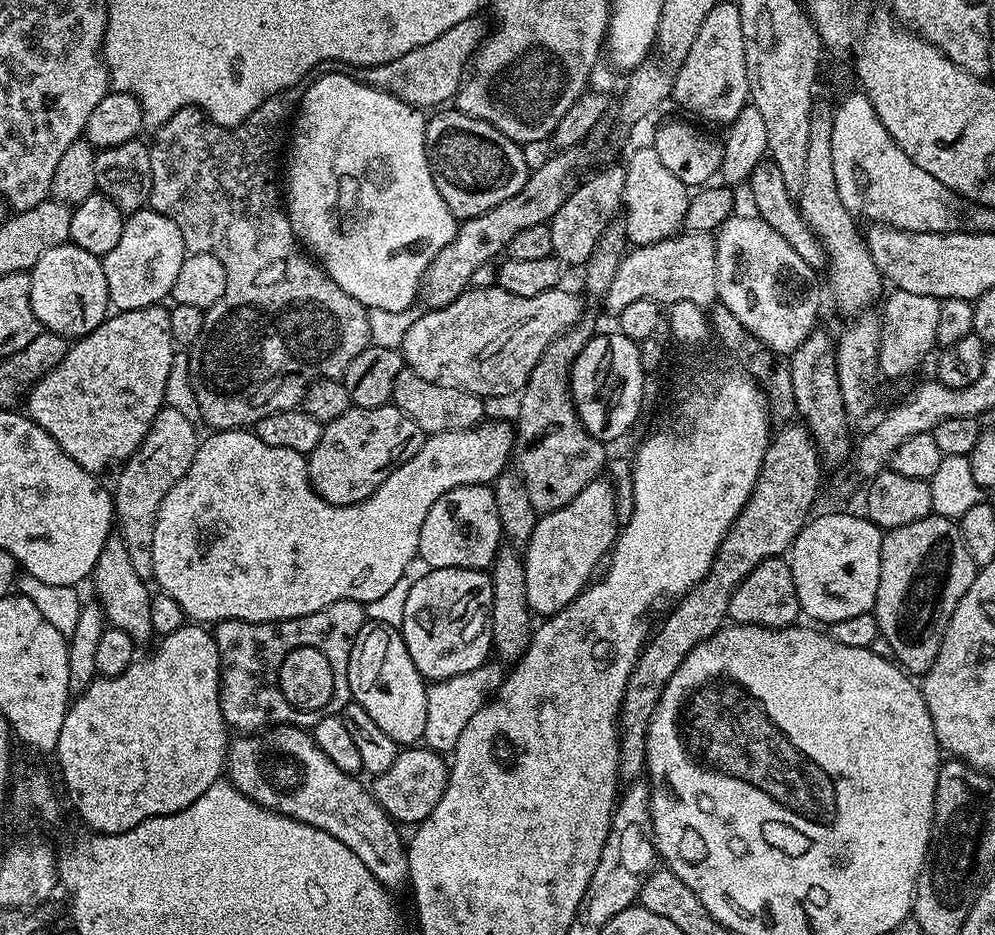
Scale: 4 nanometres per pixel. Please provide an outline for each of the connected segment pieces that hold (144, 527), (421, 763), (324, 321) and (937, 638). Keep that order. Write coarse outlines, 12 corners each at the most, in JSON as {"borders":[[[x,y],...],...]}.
{"borders":[[[161,408],[123,461],[114,528],[138,578],[154,577],[158,506],[201,441]],[[427,746],[397,751],[370,791],[401,825],[425,820],[449,765]],[[298,83],[150,140],[148,204],[226,270],[189,378],[209,429],[300,408],[369,348],[276,163]],[[959,523],[883,533],[874,615],[923,674],[977,571]]]}

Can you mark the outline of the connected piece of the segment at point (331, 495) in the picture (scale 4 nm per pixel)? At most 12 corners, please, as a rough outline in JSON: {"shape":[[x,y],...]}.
{"shape":[[389,402],[350,406],[307,453],[328,504],[370,498],[426,434]]}

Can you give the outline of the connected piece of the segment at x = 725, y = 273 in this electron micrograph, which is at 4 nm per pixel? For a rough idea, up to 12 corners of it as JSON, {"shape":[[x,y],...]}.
{"shape":[[756,214],[715,238],[719,303],[771,352],[818,328],[817,269]]}

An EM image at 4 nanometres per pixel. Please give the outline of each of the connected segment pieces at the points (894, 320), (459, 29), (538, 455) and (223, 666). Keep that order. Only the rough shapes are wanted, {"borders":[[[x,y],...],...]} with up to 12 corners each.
{"borders":[[[901,288],[883,301],[881,377],[937,347],[941,301]],[[479,15],[351,76],[421,110],[460,91],[484,43]],[[588,318],[550,342],[519,393],[514,466],[566,506],[605,471],[605,441],[572,403]],[[339,600],[278,622],[220,621],[229,729],[311,729],[295,696],[352,695],[365,605]]]}

